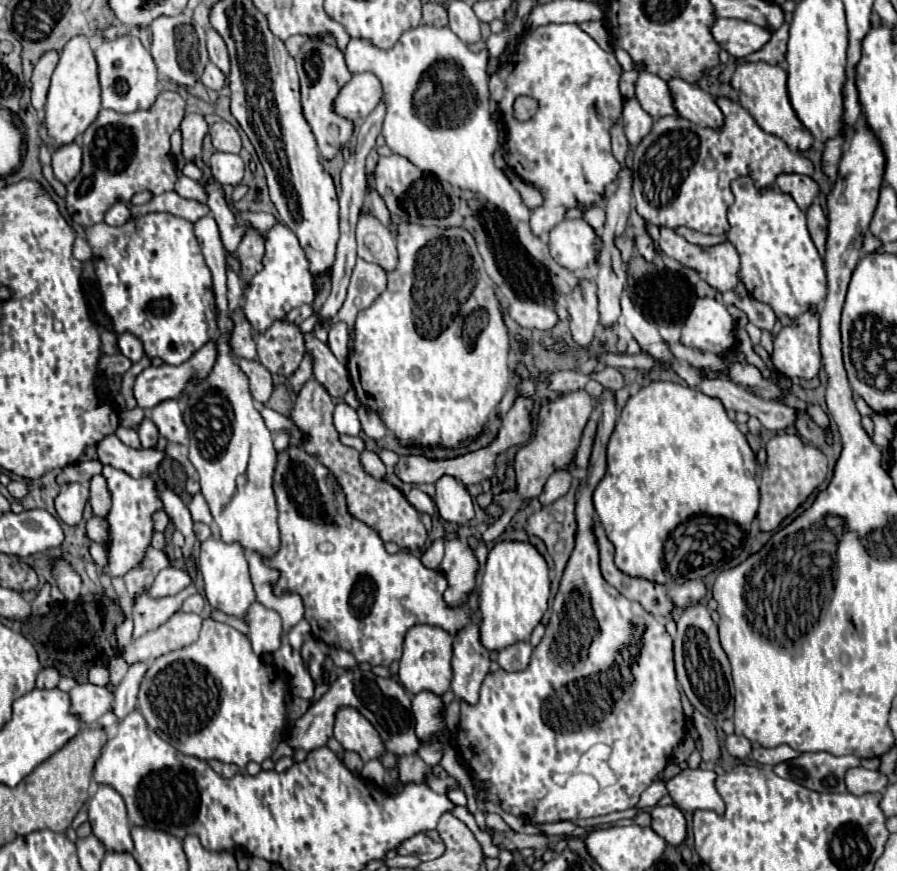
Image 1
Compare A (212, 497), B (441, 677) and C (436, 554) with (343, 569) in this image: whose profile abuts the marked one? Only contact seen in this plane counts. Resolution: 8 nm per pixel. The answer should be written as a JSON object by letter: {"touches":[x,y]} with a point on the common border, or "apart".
{"A":{"touches":[277,509]},"B":{"touches":[417,624]},"C":{"touches":[424,564]}}

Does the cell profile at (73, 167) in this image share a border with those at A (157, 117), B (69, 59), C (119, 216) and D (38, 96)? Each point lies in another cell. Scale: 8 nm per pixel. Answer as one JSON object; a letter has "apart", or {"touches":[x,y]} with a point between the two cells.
{"A":{"touches":[81,163]},"B":{"touches":[66,143]},"C":"apart","D":"apart"}

